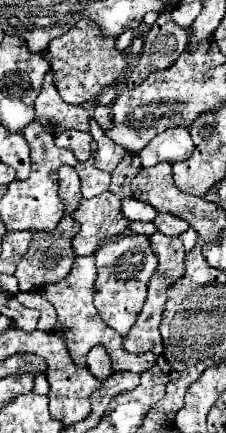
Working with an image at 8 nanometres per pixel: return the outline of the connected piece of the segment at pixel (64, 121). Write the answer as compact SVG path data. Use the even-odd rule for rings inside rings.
M53 72L45 74L41 94L35 100L35 120L51 132L65 132L65 130L89 130L89 110L71 106L61 100L57 88L53 86Z

